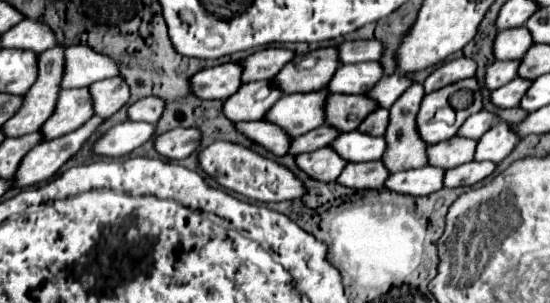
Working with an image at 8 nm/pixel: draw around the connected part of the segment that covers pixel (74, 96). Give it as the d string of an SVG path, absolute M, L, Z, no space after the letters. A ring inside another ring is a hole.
M88 88L62 90L58 98L58 110L54 112L54 118L48 118L46 126L42 126L42 132L46 140L52 140L68 132L74 132L92 116L94 116L94 108Z

